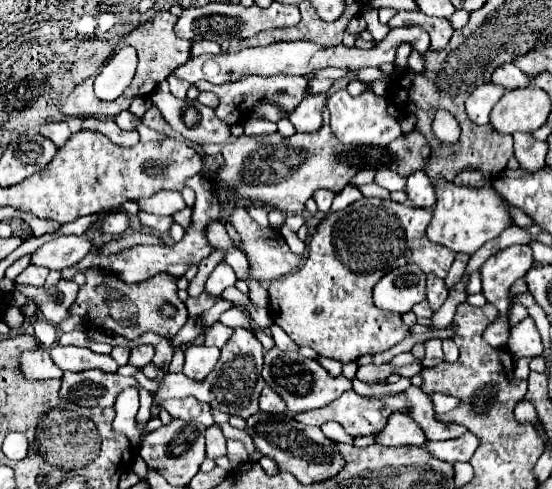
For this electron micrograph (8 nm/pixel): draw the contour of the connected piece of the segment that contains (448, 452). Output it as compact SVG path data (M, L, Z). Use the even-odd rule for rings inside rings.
M465 432L461 438L457 440L445 440L445 442L429 442L427 448L429 452L433 452L433 456L437 456L439 460L445 462L469 462L471 456L477 450L477 436L473 436L471 432Z

